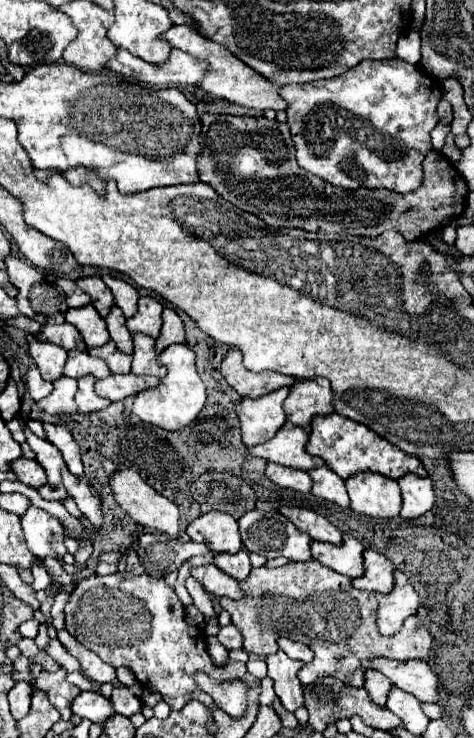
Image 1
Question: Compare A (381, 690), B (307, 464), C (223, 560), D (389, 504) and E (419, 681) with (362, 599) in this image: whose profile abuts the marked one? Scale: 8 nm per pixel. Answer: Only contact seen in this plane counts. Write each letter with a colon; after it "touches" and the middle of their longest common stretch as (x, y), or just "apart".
A: touches (364, 677)
B: apart
C: touches (247, 576)
D: apart
E: touches (392, 658)

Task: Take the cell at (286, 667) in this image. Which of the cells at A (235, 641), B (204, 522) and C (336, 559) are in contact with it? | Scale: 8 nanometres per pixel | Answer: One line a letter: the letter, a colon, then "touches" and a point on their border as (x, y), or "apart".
A: apart
B: apart
C: apart

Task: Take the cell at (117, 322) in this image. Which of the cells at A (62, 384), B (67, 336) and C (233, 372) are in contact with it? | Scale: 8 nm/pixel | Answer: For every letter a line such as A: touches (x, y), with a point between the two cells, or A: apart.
A: apart
B: apart
C: apart

